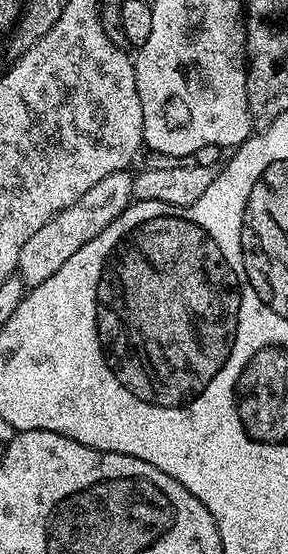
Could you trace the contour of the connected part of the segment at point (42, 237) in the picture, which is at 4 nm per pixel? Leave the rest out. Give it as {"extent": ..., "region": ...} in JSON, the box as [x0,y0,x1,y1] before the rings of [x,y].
{"extent":[17,170,134,288],"region":[[[129,170],[113,172],[86,191],[70,208],[58,212],[44,227],[40,227],[20,251],[17,272],[23,284],[29,288],[44,283],[49,276],[60,271],[65,260],[70,259],[89,239],[94,239],[104,228],[108,227],[132,203],[134,191],[133,174]]]}

